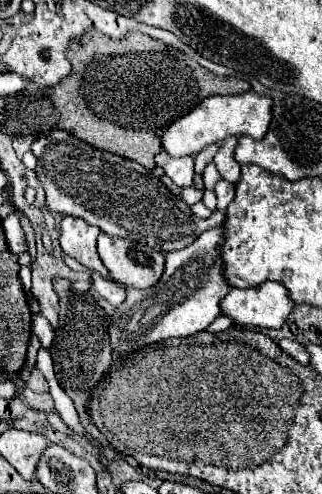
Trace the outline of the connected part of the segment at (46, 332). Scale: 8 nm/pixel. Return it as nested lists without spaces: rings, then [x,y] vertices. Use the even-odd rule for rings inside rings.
[[[41,314],[33,316],[33,334],[37,334],[37,338],[41,340],[41,346],[45,346],[45,348],[51,346],[53,328],[51,328],[51,324]]]

